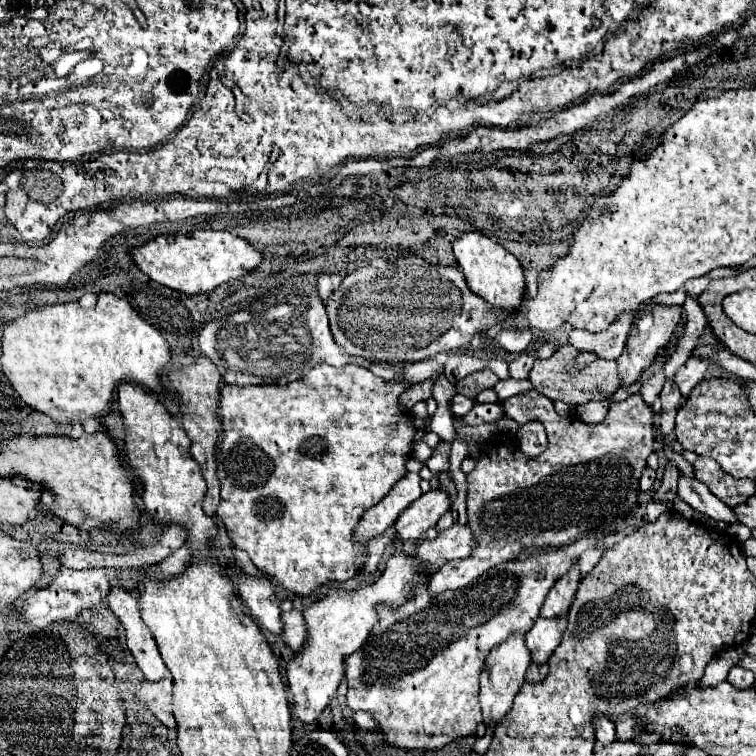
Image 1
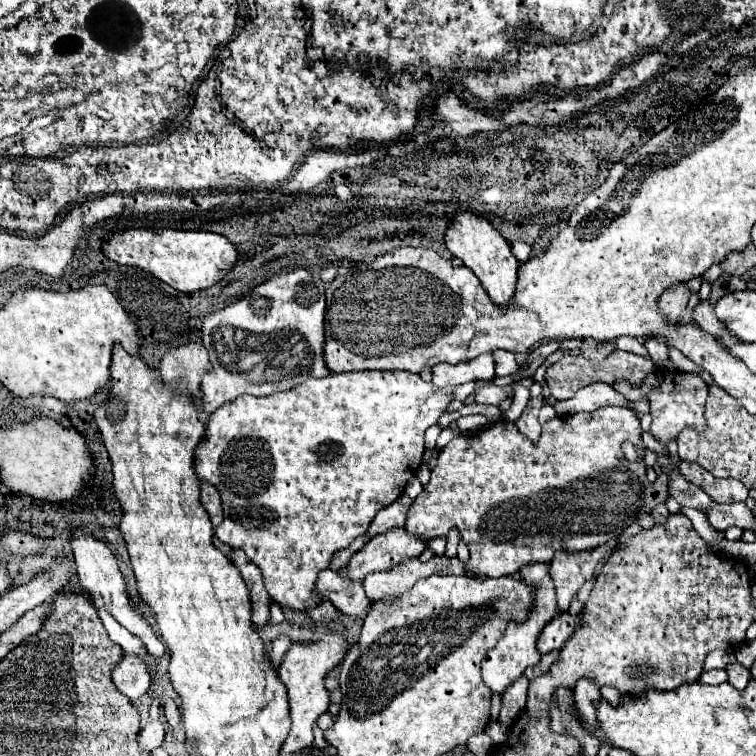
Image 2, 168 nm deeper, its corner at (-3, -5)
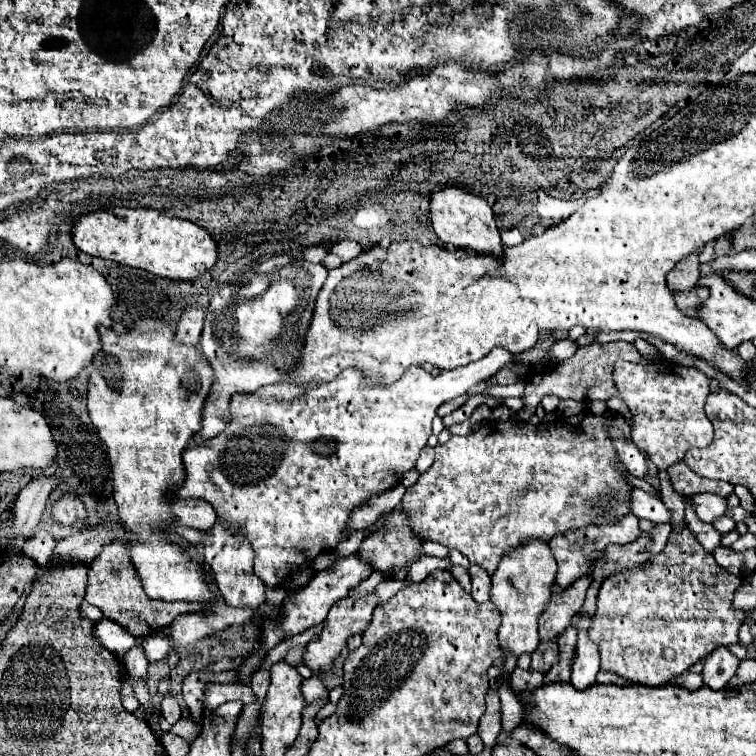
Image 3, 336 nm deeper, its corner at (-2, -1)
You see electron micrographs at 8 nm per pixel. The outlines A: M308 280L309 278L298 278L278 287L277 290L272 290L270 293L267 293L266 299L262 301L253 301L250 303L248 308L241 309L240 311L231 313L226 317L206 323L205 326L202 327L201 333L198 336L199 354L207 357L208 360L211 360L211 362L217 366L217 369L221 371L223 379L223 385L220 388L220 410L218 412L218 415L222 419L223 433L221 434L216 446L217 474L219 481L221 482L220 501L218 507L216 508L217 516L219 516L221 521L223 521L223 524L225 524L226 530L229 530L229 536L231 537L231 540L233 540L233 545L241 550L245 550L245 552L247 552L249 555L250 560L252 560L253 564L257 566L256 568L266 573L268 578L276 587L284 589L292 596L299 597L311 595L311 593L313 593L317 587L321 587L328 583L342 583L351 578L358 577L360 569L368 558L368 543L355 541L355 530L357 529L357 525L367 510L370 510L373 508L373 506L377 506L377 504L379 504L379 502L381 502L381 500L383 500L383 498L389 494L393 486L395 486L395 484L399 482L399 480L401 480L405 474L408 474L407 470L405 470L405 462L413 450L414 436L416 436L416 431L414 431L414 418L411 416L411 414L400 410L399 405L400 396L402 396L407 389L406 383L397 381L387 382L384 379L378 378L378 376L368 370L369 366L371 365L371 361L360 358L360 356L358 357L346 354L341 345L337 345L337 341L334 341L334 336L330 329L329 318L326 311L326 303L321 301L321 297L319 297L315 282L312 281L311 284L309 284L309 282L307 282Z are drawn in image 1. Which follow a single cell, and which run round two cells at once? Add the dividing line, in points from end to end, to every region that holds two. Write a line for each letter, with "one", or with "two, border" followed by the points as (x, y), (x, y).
A: two, border (367, 369), (352, 363), (333, 366), (322, 362), (288, 383), (223, 384)

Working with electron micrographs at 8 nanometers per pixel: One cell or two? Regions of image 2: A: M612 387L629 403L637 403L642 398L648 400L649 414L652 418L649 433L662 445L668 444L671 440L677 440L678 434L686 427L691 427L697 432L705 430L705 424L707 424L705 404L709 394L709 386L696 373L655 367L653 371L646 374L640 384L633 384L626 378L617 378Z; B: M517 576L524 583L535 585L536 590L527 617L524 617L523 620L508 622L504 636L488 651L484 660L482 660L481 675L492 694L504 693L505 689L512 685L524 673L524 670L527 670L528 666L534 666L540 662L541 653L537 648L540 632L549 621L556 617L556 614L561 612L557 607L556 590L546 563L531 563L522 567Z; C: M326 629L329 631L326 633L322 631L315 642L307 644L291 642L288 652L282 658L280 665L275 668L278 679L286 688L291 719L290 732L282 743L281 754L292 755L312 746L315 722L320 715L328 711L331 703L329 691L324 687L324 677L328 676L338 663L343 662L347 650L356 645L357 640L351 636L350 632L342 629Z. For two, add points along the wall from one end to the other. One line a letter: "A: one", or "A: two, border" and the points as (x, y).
A: one
B: one
C: one

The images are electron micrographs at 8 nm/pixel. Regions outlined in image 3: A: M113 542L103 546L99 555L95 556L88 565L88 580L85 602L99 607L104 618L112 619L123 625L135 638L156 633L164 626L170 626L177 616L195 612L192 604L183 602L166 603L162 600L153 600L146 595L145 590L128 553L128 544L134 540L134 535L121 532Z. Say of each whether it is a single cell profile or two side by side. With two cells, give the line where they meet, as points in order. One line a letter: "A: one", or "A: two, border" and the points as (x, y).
A: one

